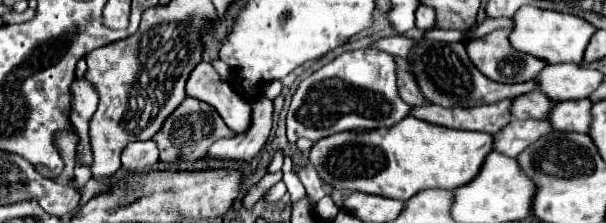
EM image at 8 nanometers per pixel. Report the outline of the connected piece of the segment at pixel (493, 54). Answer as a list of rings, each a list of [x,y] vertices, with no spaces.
[[[500,28],[482,38],[470,40],[470,44],[466,44],[470,60],[486,78],[494,82],[514,84],[536,78],[546,62],[516,52],[508,42],[508,34],[508,28]]]

